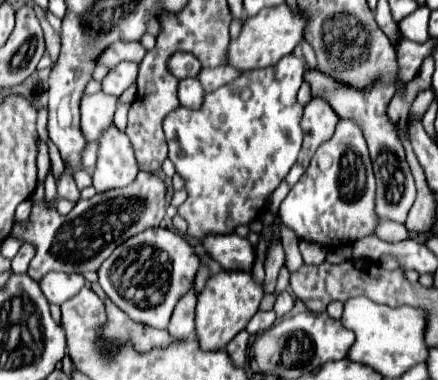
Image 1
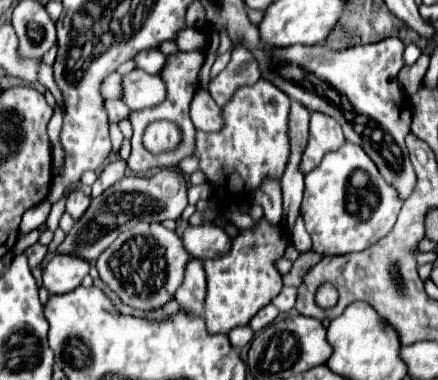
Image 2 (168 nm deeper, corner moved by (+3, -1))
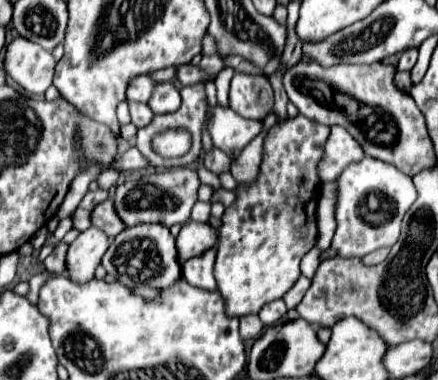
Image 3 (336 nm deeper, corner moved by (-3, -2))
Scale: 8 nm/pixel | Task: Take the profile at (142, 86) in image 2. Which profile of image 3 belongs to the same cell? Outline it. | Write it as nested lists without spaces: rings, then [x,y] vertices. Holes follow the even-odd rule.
[[[157,82],[147,104],[151,106],[153,114],[169,114],[181,106],[181,94],[173,82]]]

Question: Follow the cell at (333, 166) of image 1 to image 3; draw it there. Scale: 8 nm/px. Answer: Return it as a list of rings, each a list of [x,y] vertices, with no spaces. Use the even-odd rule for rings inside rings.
[[[365,156],[363,160],[347,166],[335,184],[337,230],[331,248],[335,248],[343,258],[363,258],[365,254],[379,248],[391,248],[399,238],[405,212],[417,198],[411,178],[387,162]]]

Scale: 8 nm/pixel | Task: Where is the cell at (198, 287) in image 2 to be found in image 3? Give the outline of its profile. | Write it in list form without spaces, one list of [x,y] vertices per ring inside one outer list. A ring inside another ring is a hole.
[[[207,250],[201,256],[189,258],[187,262],[183,262],[183,278],[195,288],[217,290],[213,276],[213,262],[215,262],[215,250]]]

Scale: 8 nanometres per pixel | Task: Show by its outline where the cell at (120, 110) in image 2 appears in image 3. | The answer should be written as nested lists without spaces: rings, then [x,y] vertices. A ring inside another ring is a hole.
[[[129,102],[129,112],[131,112],[131,118],[133,118],[133,124],[137,128],[143,128],[151,122],[153,118],[153,112],[147,104],[141,104],[141,102]]]

